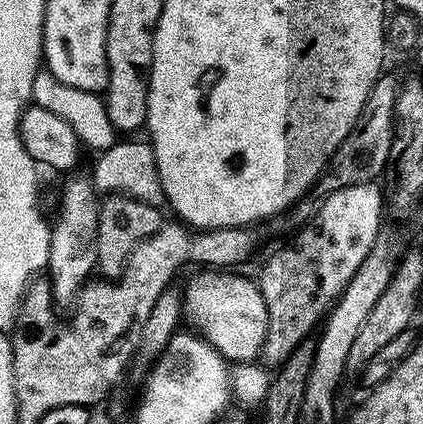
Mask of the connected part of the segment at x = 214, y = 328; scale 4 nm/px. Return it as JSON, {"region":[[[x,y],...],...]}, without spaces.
{"region":[[[202,269],[181,292],[181,314],[206,338],[206,347],[216,349],[227,364],[252,363],[261,356],[268,334],[266,298],[253,278],[234,275],[230,269]]]}

